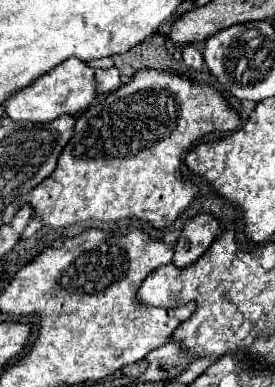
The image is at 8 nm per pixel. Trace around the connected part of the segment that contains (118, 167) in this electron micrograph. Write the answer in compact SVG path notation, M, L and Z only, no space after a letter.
M139 71L129 83L121 85L107 97L99 97L91 109L77 117L73 137L59 155L55 171L27 193L27 205L31 205L33 215L51 229L69 227L87 219L109 223L131 217L141 219L155 229L165 229L197 193L197 189L183 189L183 177L177 175L183 153L213 131L233 131L237 127L237 113L213 87L195 85L185 77L165 71Z

